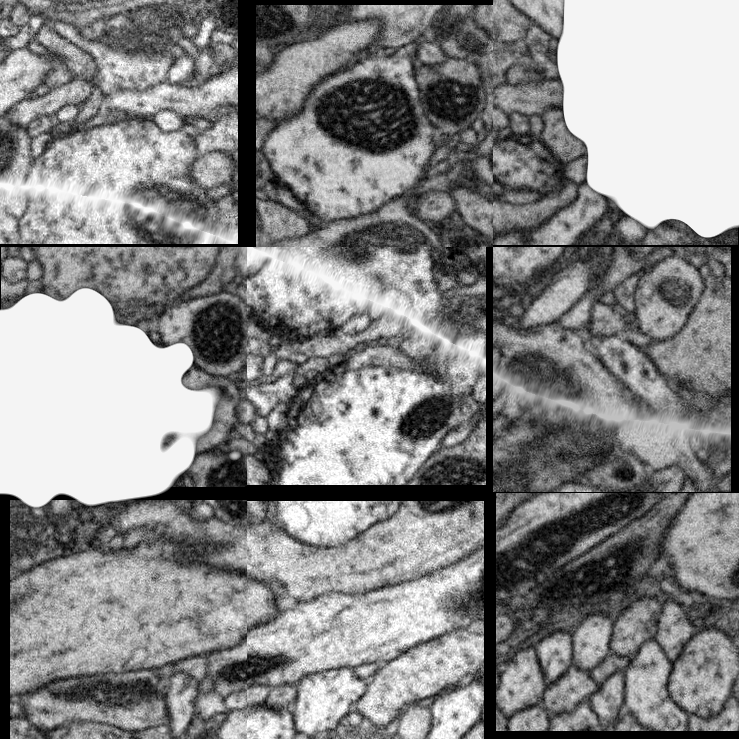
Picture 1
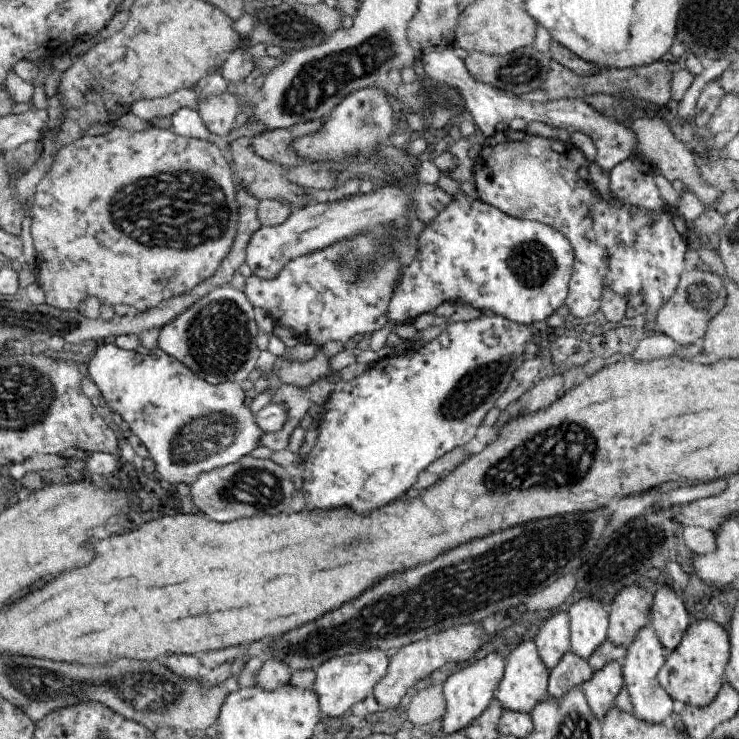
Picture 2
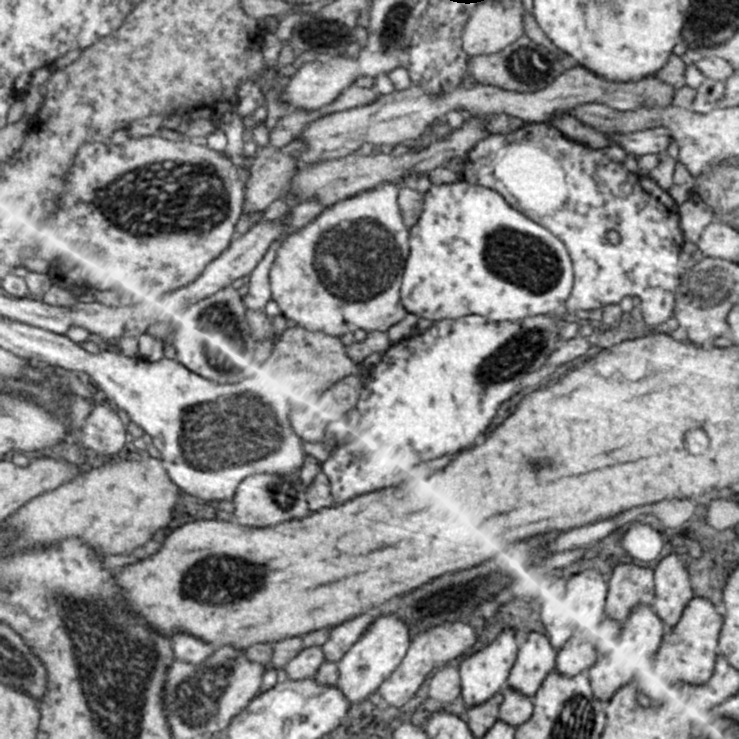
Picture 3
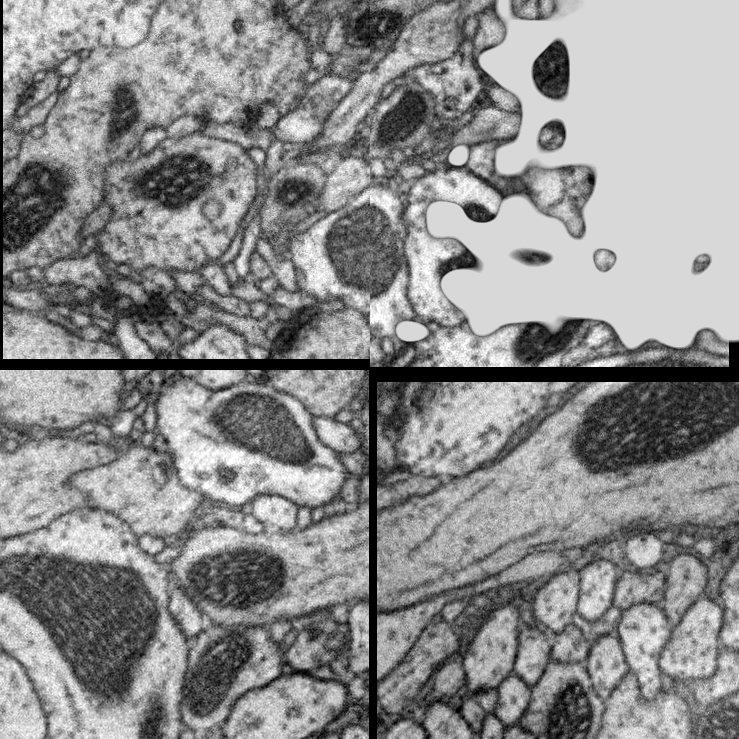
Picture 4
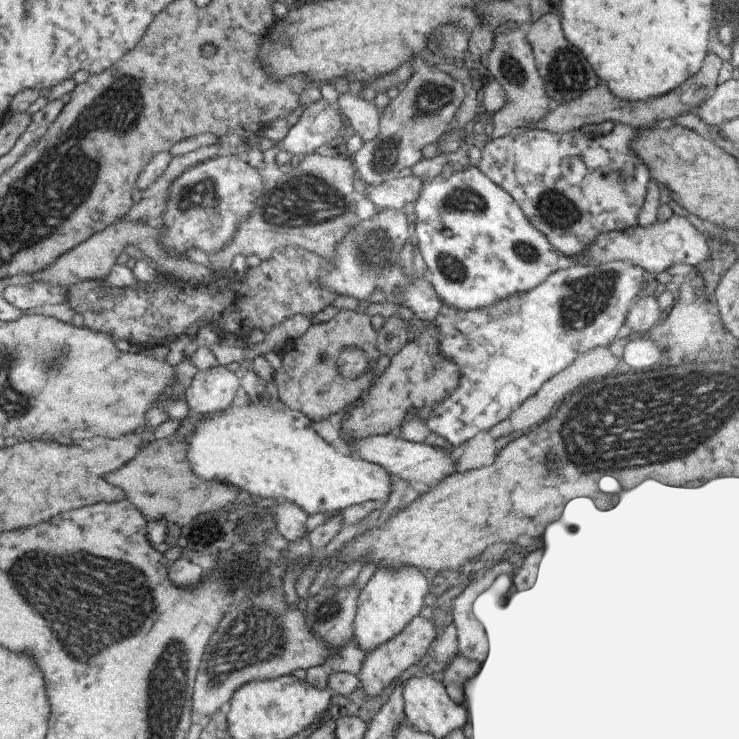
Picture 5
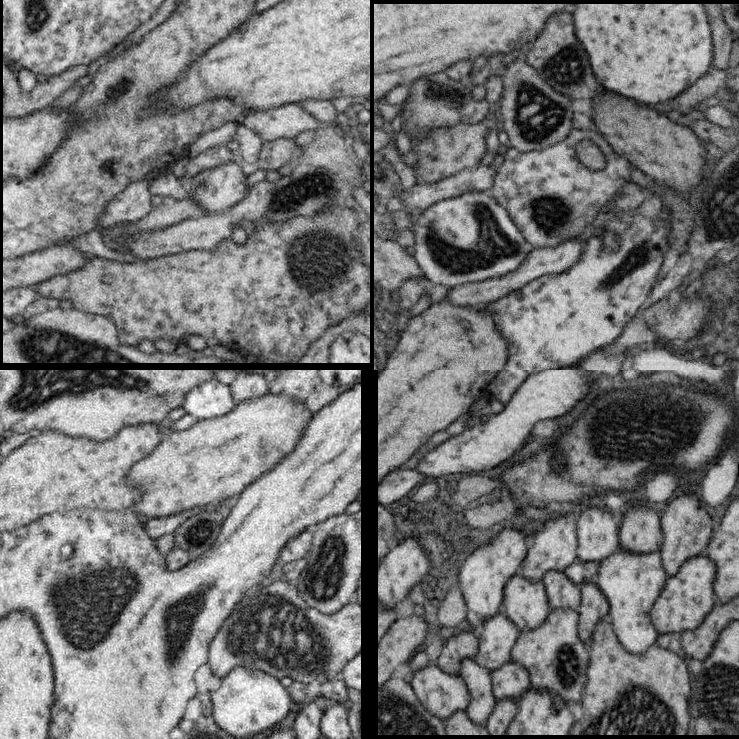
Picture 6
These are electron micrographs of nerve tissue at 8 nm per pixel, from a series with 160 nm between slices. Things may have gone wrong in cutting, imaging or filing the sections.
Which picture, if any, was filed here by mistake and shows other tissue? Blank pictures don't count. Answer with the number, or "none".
none

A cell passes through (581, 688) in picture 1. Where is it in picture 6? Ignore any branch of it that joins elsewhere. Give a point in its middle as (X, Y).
(562, 593)

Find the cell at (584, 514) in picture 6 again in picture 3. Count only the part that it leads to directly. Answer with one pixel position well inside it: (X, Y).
(586, 591)

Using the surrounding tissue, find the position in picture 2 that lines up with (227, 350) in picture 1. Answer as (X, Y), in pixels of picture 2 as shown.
(223, 354)

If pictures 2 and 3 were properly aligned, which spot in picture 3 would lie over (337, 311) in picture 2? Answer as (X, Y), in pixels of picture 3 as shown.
(333, 308)

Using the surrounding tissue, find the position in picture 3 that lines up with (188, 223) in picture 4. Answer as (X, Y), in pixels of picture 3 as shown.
(182, 231)

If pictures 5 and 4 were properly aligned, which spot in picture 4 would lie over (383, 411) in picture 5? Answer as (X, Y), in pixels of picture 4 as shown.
(390, 423)

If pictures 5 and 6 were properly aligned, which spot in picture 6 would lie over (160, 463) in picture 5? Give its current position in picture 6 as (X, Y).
(151, 463)

